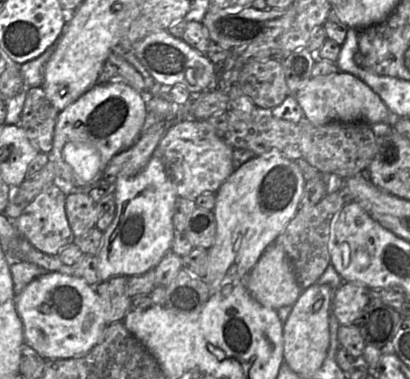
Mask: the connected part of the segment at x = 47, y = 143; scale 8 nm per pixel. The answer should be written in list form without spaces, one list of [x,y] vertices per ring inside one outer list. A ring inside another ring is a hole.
[[[42,86],[26,88],[26,91],[26,99],[18,125],[25,130],[39,152],[50,153],[53,148],[54,130],[59,112],[47,98]]]

